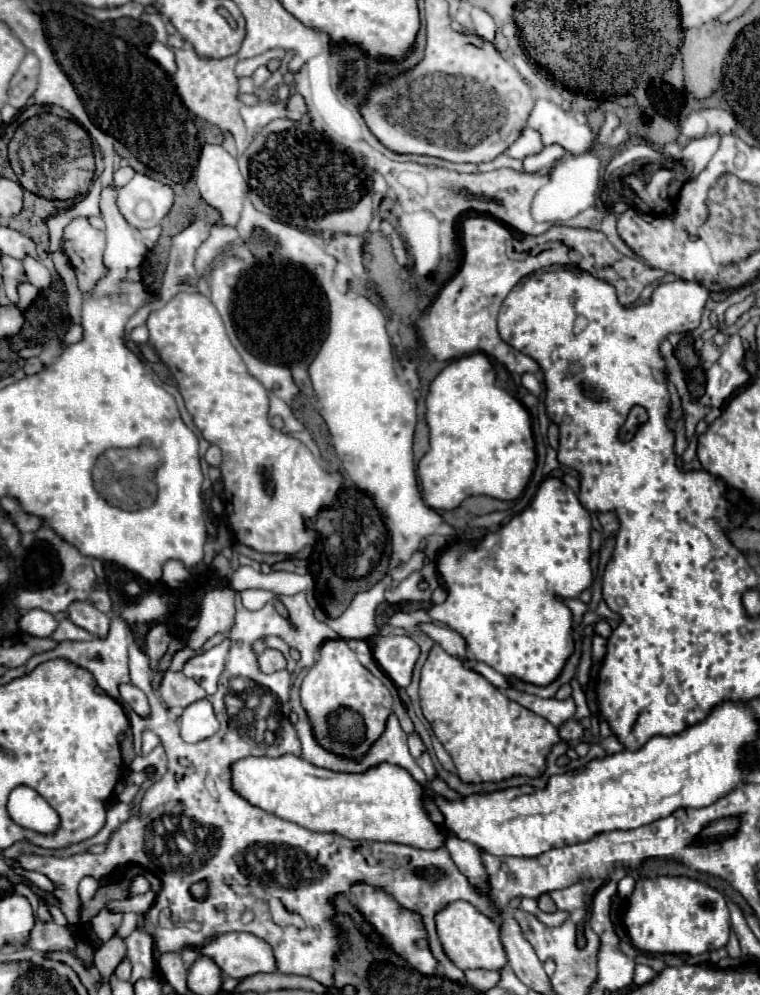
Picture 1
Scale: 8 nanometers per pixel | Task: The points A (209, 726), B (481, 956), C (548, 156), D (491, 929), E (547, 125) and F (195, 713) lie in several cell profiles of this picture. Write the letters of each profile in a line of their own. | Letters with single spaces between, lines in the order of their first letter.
A F
B D
C
E

